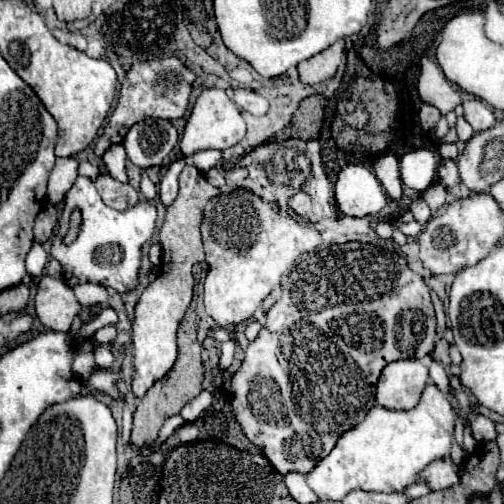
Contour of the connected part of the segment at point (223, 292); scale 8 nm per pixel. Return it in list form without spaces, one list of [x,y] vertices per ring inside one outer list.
[[[242,191],[214,197],[204,207],[204,223],[202,223],[202,241],[206,249],[206,261],[210,267],[204,281],[204,307],[206,307],[206,313],[218,325],[226,327],[230,333],[234,333],[230,325],[252,319],[256,309],[262,305],[264,297],[288,277],[288,273],[296,267],[300,257],[316,251],[320,243],[320,233],[316,231],[316,227],[312,227],[308,221],[294,219],[290,213],[282,211],[276,201],[268,203],[254,193],[248,193],[248,201],[252,207],[242,209],[240,197],[242,197]]]

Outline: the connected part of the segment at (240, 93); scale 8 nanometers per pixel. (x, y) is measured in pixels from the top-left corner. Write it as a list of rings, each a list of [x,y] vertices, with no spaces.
[[[234,89],[232,97],[230,97],[240,109],[252,113],[252,115],[264,115],[268,111],[268,101],[258,95],[252,89]]]

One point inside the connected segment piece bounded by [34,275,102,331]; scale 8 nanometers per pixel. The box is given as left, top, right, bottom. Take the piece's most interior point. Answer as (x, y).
(56, 305)

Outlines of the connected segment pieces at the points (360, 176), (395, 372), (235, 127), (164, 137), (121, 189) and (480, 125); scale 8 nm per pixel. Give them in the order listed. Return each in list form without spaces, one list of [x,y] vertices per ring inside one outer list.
[[[348,165],[338,173],[336,203],[344,215],[366,217],[386,207],[388,197],[382,183],[366,165]]]
[[[394,361],[380,375],[376,405],[392,411],[410,411],[418,405],[426,383],[428,367],[422,361]]]
[[[204,89],[196,99],[196,105],[190,113],[190,119],[184,129],[184,137],[180,141],[180,149],[184,155],[192,155],[204,149],[230,149],[246,135],[246,123],[240,115],[240,109],[228,99],[224,89]]]
[[[152,117],[136,123],[124,137],[128,159],[142,169],[162,165],[176,143],[178,131],[174,129],[174,125],[170,121]]]
[[[100,173],[94,179],[94,185],[96,185],[98,195],[102,197],[102,201],[112,209],[124,211],[124,209],[138,203],[138,191],[136,189],[132,189],[128,183],[120,183],[120,181],[112,179],[106,173]]]
[[[466,99],[462,103],[462,107],[464,107],[464,119],[472,125],[472,129],[476,133],[486,131],[486,129],[490,129],[496,123],[494,107],[484,103],[482,99]]]

